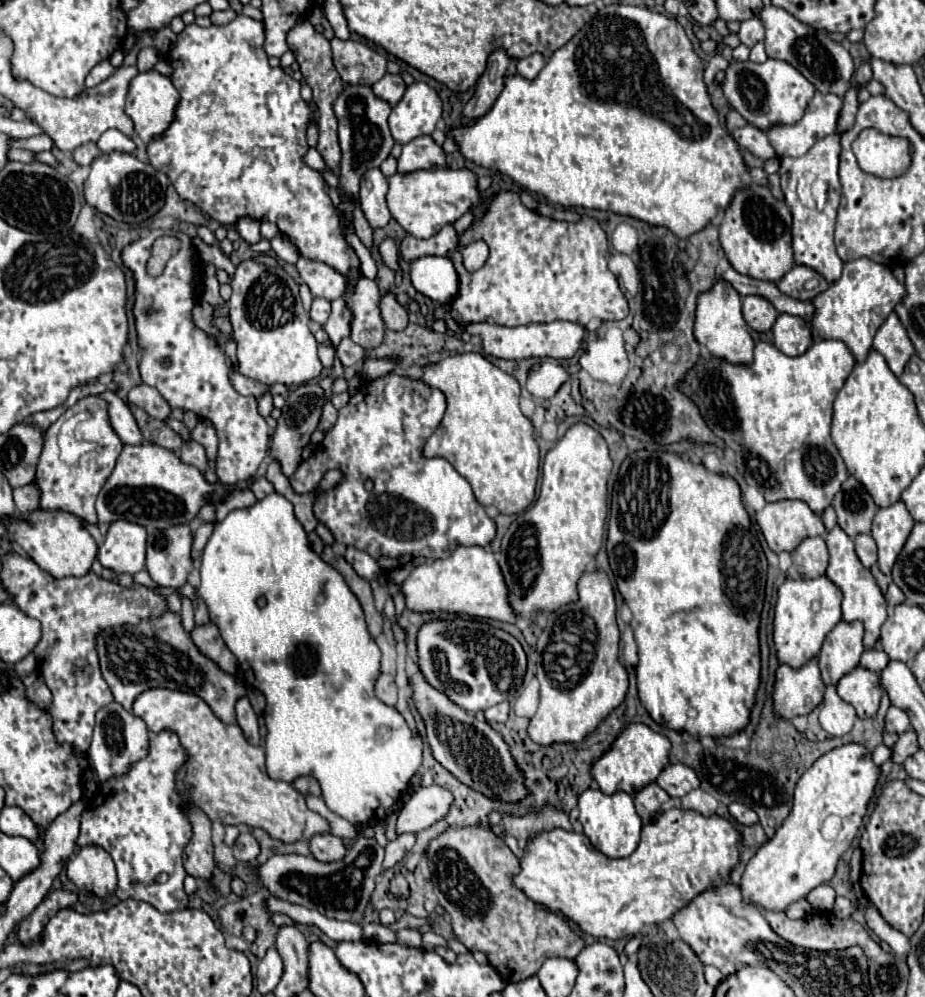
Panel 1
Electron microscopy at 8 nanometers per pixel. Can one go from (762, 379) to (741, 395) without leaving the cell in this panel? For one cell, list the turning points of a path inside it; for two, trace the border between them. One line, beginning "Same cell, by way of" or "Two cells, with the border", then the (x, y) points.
Same cell, by way of (758, 386), (745, 390)

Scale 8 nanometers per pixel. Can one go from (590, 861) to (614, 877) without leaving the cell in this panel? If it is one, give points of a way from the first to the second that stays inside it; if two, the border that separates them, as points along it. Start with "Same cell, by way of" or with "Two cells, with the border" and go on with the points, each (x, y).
Same cell, by way of (601, 869)

